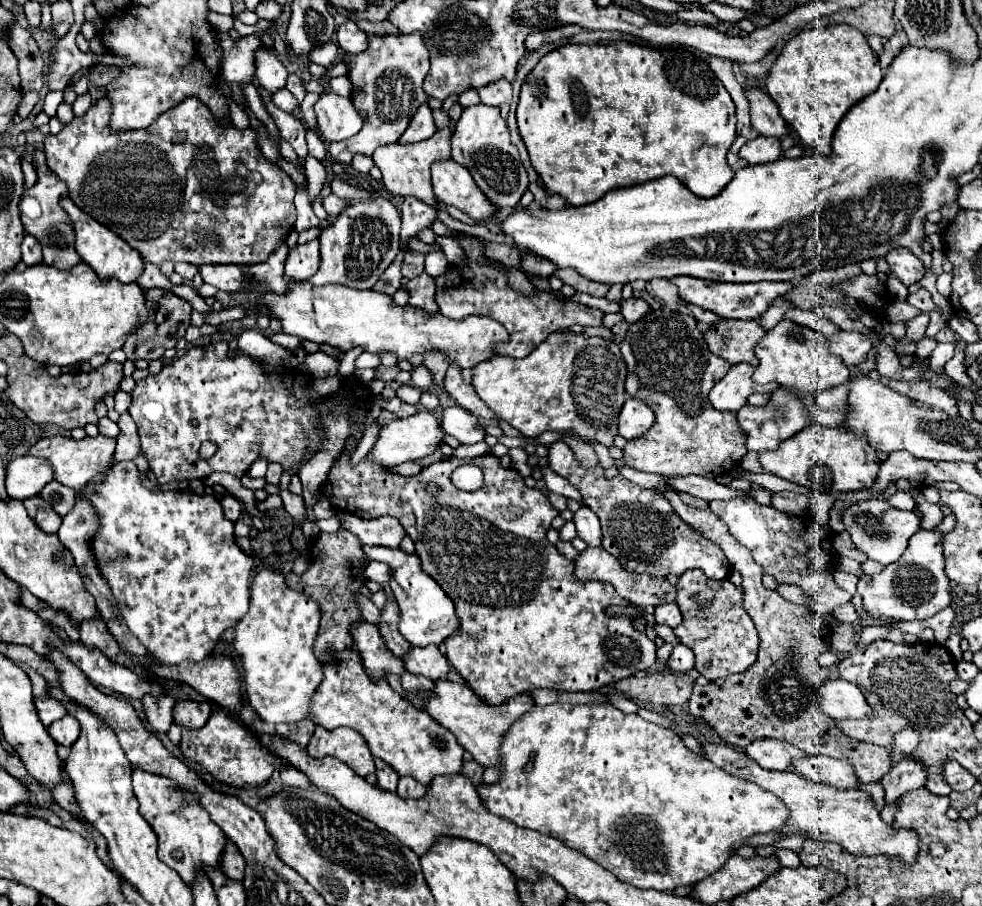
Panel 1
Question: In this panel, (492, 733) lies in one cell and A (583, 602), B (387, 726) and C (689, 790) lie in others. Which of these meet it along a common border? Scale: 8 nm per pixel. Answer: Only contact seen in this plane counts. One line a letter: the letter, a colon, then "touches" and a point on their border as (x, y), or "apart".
A: touches (491, 702)
B: touches (447, 729)
C: touches (506, 731)

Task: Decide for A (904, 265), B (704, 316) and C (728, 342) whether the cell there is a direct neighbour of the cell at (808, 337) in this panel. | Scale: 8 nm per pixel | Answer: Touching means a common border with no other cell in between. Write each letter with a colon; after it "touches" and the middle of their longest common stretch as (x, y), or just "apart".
A: apart
B: apart
C: touches (754, 349)

